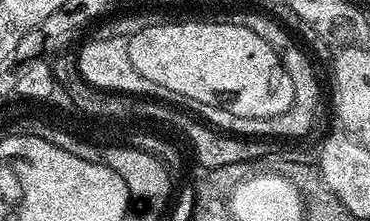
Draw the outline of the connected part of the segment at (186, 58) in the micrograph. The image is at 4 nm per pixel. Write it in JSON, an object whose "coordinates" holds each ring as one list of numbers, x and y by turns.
{"coordinates":[[231,19,224,21,168,21,165,25,153,23,127,38,130,63,141,75,146,75,158,87,166,87,169,95,177,93,188,101,197,101,210,108,225,109,233,117,276,117,292,105,294,83,286,75,280,57,262,35,254,35,250,27,235,25]]}

